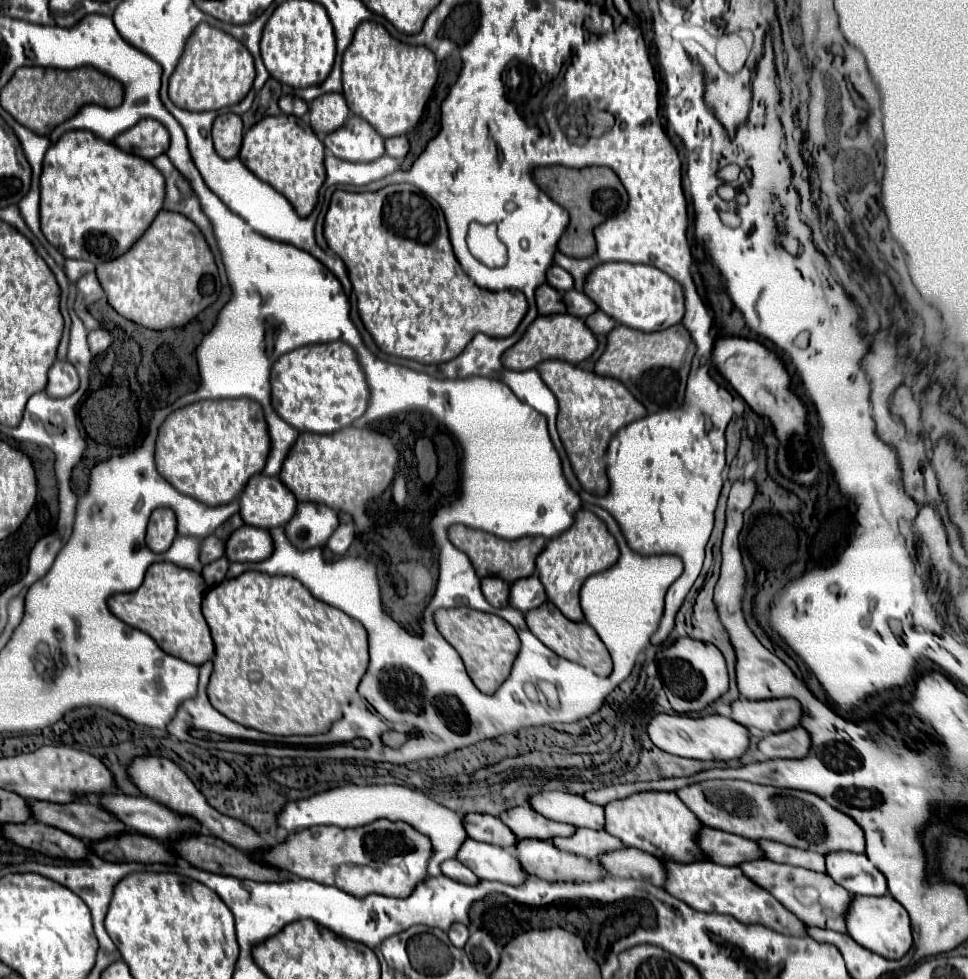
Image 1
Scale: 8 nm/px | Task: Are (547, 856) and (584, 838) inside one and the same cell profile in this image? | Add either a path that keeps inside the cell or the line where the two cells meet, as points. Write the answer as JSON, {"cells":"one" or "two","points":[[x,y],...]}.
{"cells":"two","points":[[550,841],[556,847],[556,850],[564,851],[570,853],[571,855],[576,855],[585,858],[590,862],[596,862]]}

